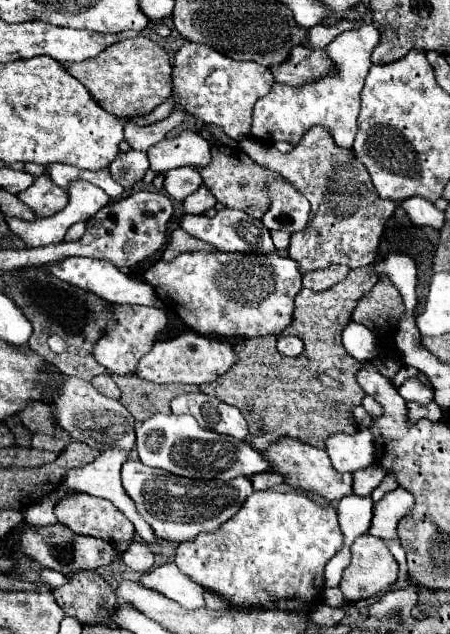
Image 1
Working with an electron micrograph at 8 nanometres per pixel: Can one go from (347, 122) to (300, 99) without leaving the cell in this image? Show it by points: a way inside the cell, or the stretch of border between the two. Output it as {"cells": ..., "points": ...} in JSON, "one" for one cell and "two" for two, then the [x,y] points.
{"cells":"one","points":[[333,106]]}

